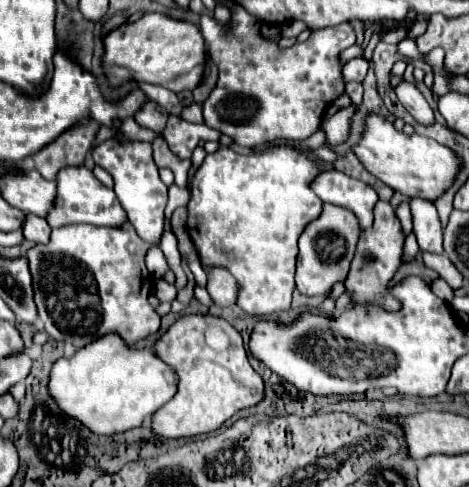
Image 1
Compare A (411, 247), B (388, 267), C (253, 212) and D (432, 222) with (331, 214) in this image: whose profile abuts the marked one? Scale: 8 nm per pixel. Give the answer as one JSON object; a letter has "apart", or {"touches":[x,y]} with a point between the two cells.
{"A":"apart","B":{"touches":[353,257]},"C":{"touches":[297,244]},"D":"apart"}

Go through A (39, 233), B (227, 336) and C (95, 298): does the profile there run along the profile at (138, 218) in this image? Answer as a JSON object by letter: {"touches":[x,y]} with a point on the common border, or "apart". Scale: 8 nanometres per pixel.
{"A":"apart","B":"apart","C":{"touches":[140,236]}}

